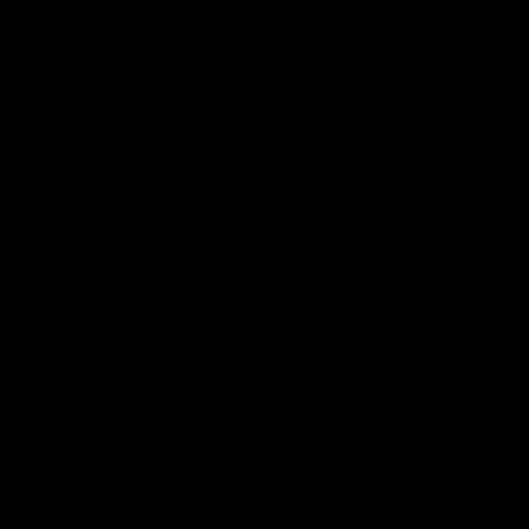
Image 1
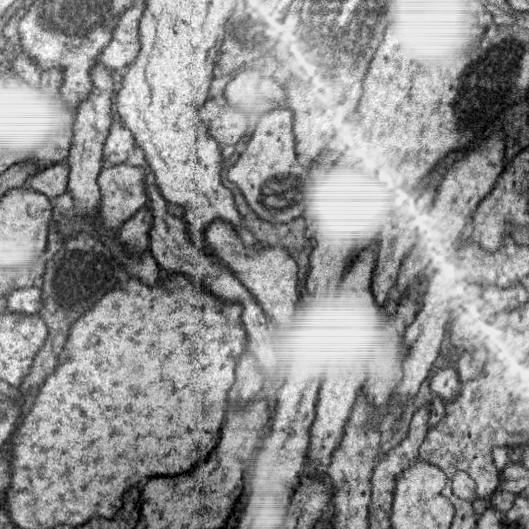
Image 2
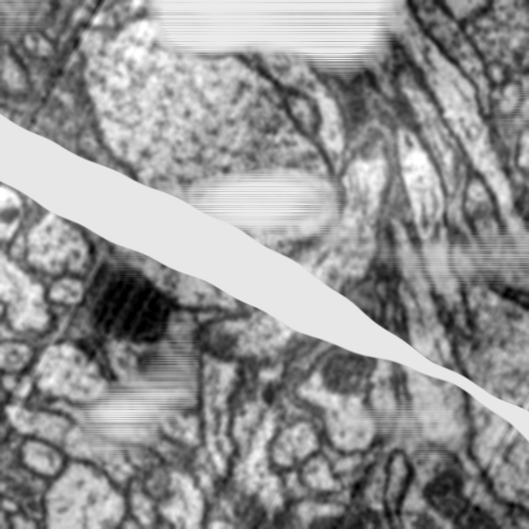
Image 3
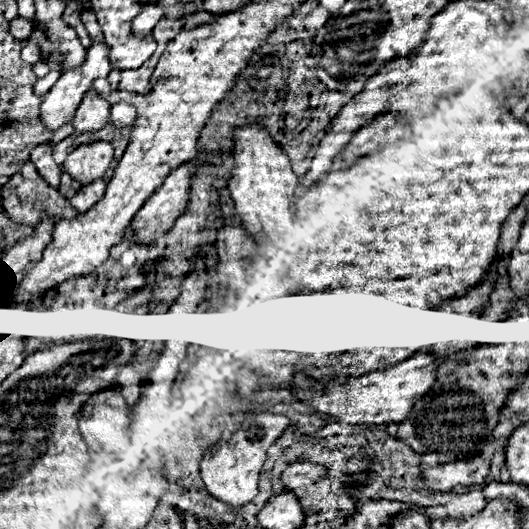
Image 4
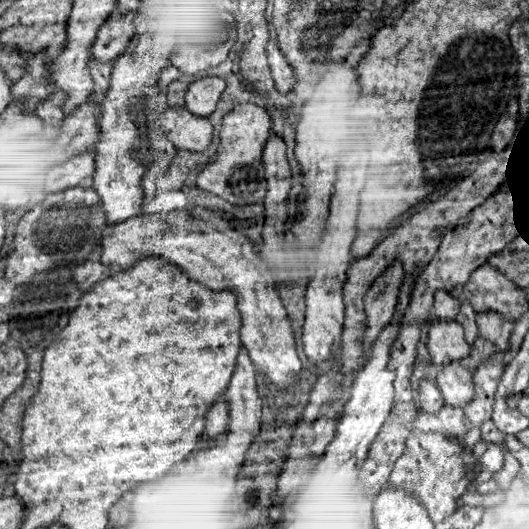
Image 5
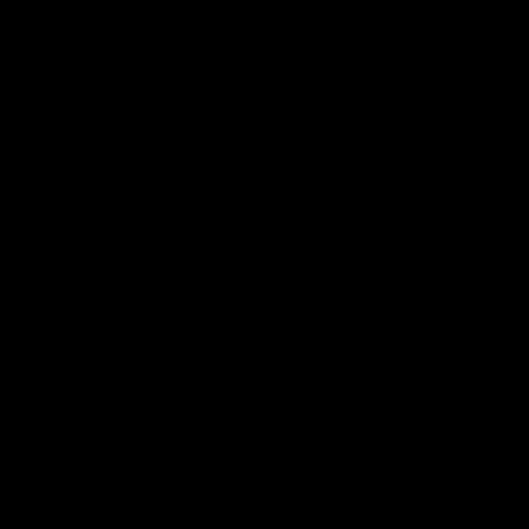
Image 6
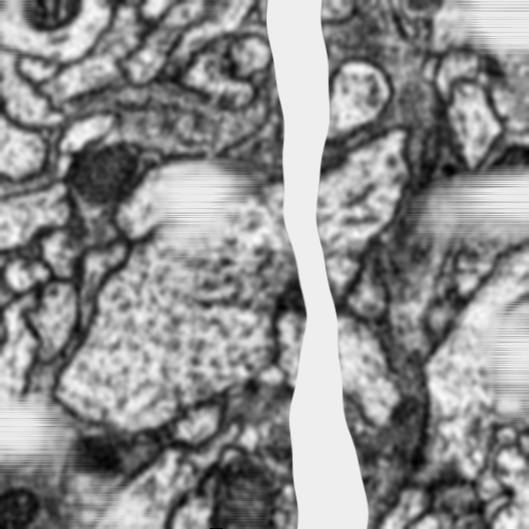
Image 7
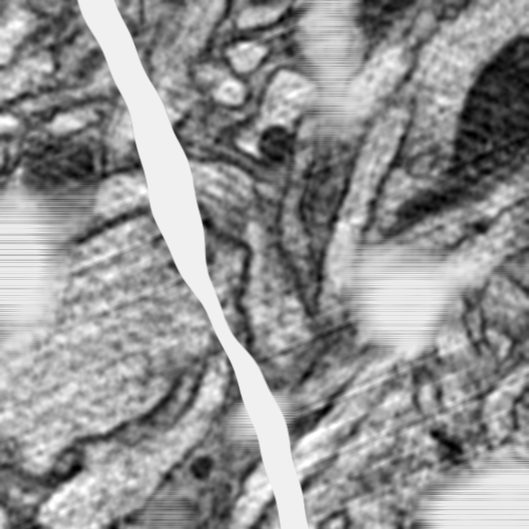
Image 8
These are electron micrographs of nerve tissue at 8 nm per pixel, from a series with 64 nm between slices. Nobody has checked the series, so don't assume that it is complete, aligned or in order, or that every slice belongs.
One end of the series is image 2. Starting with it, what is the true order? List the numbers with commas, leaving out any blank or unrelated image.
2, 3, 5, 8, 4, 7

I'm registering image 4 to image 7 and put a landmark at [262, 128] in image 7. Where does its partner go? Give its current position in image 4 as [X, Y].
[288, 440]

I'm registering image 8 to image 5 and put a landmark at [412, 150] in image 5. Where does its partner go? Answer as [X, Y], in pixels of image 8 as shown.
[450, 142]

